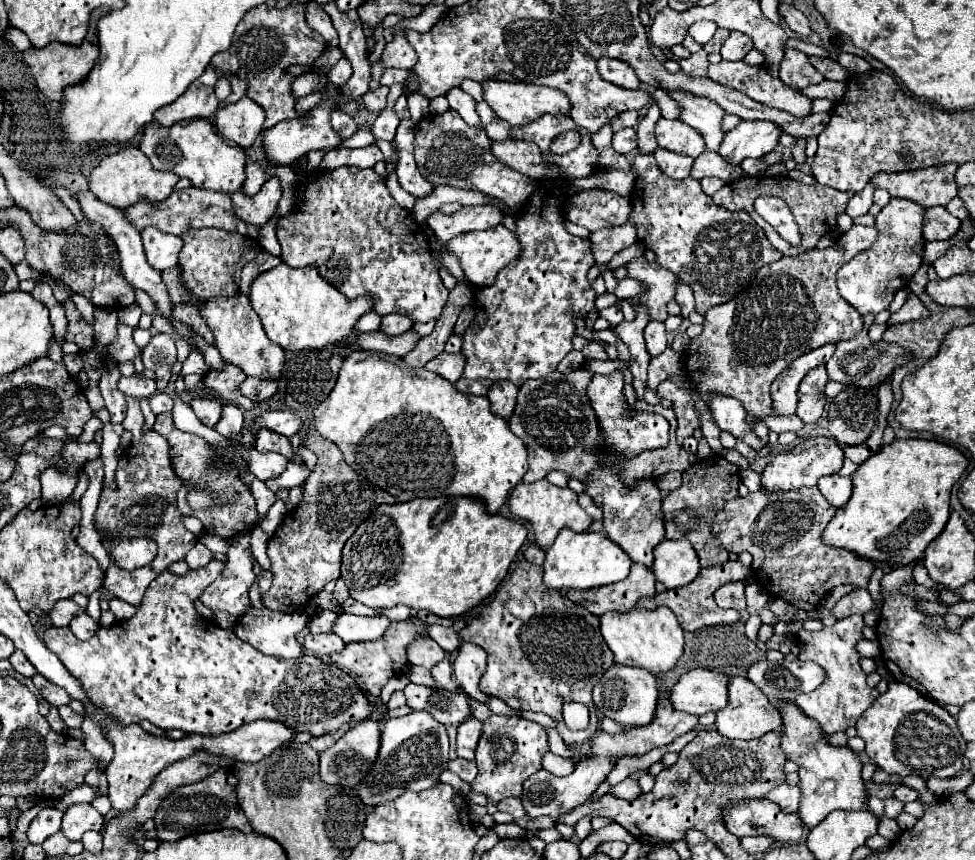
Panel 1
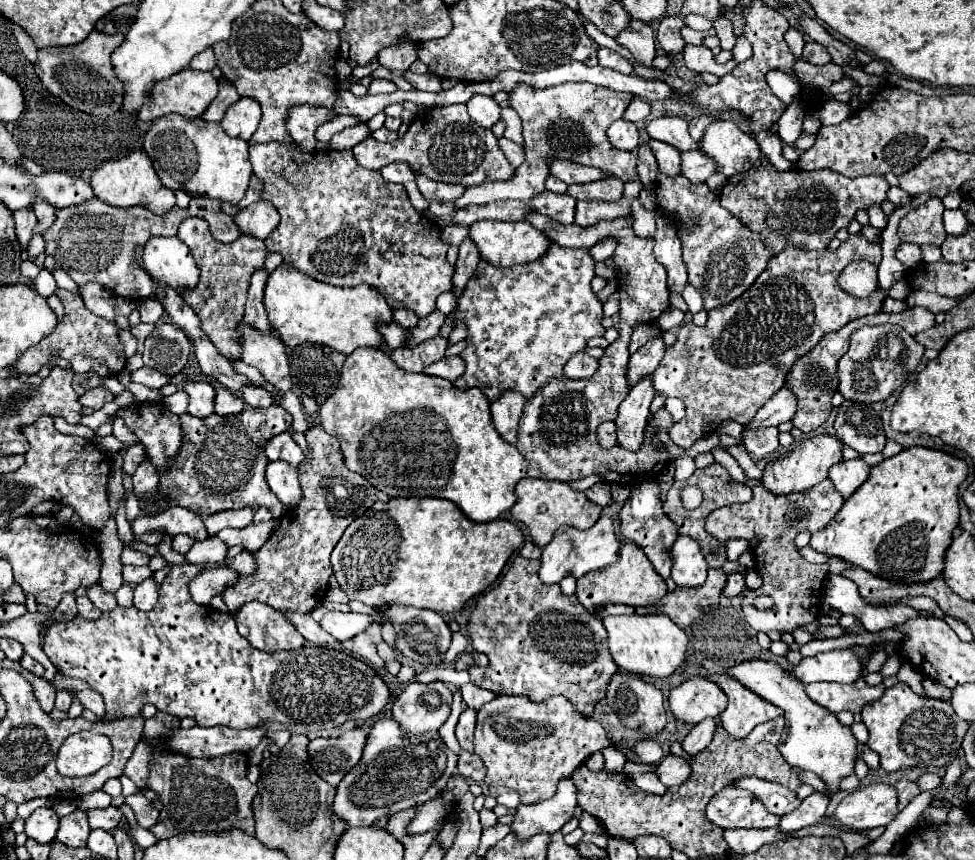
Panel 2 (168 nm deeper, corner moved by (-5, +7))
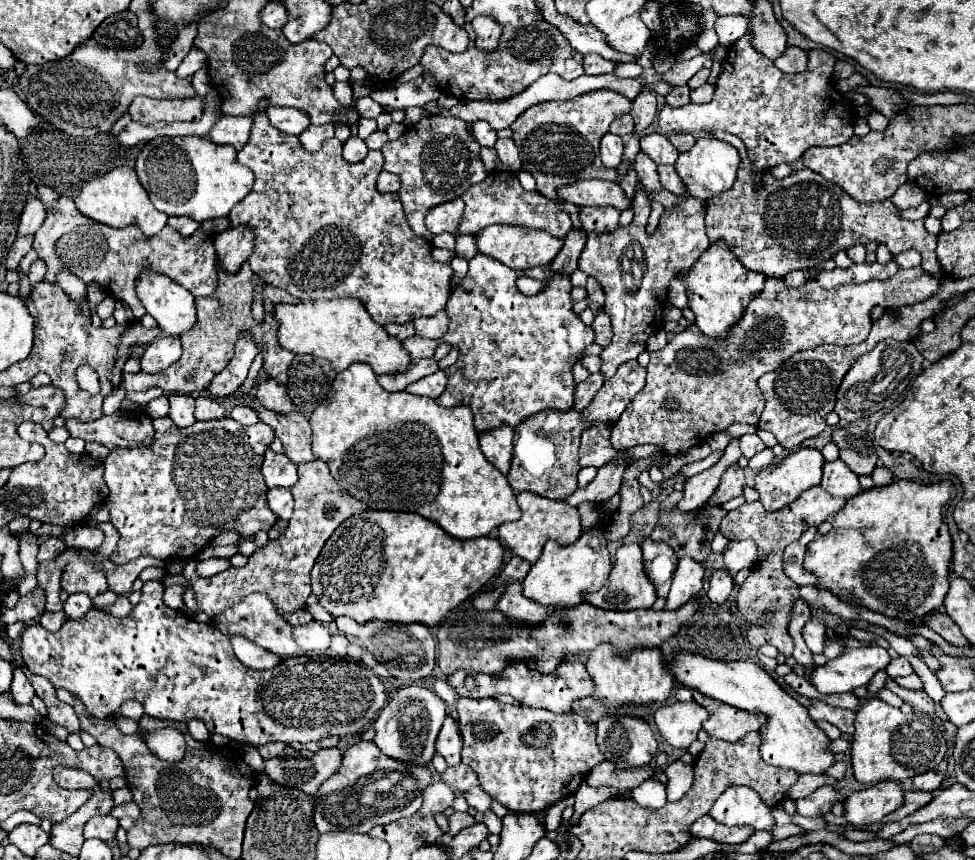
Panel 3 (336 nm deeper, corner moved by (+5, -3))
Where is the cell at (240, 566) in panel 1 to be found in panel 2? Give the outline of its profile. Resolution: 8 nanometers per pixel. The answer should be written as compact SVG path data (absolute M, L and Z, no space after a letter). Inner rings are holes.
M213 567L203 571L195 581L191 581L191 597L199 605L209 605L215 595L223 595L227 587L235 585L239 573L231 567Z

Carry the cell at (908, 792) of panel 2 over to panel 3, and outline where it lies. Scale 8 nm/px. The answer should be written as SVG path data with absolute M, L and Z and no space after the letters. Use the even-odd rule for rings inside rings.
M907 791L905 793L905 803L901 809L893 811L893 819L903 819L905 815L917 811L919 807L923 807L925 803L929 803L933 799L933 793L921 793L921 791Z

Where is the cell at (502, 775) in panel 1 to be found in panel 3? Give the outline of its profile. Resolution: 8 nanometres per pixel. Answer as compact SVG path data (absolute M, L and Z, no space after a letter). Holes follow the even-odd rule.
M457 699L459 727L465 737L463 743L463 763L471 765L479 775L479 785L497 801L501 801L513 813L539 813L555 805L559 799L565 799L577 791L585 781L589 771L603 761L601 751L595 743L597 725L589 723L585 717L571 713L551 713L545 709L515 707L505 705L497 699Z

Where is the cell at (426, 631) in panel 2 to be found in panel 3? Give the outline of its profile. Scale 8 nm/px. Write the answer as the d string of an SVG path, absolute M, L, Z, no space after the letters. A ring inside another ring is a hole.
M337 617L335 619L337 629L349 637L357 637L363 641L365 649L377 659L377 663L383 663L391 677L401 681L417 681L423 677L429 677L435 667L435 639L429 633L425 625L411 623L383 623L383 621L369 621L369 623L357 623L349 617Z

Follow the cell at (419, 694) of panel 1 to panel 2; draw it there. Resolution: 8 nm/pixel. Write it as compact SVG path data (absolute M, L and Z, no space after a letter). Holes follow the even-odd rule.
M443 681L409 683L391 711L409 733L437 731L451 713L451 691Z

